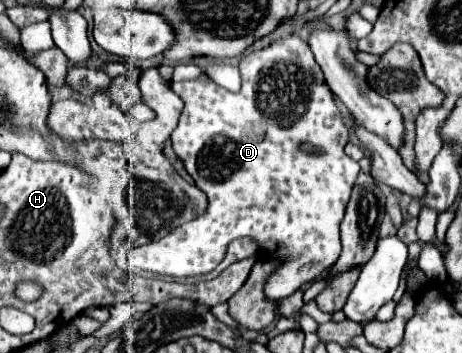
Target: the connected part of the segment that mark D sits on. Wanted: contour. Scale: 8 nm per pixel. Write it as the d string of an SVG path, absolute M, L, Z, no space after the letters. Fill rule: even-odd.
M287 35L263 51L255 51L247 55L247 59L241 59L239 69L243 87L237 93L205 81L205 75L195 81L173 83L173 91L185 101L185 109L177 129L171 133L171 143L185 171L207 195L209 205L207 213L173 229L161 241L135 247L129 253L129 265L157 275L193 277L215 269L225 255L227 243L249 237L257 241L267 261L277 261L277 269L273 269L269 281L265 281L265 297L281 299L313 279L319 279L333 267L333 261L337 261L341 253L339 223L357 179L359 163L343 153L349 129L343 125L341 111L305 41L297 35ZM303 143L317 147L319 153L303 151Z

